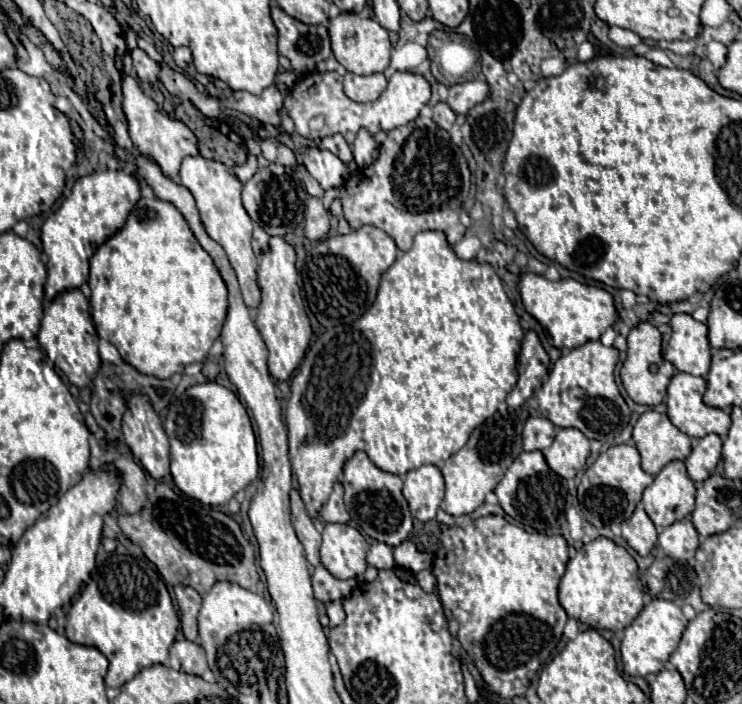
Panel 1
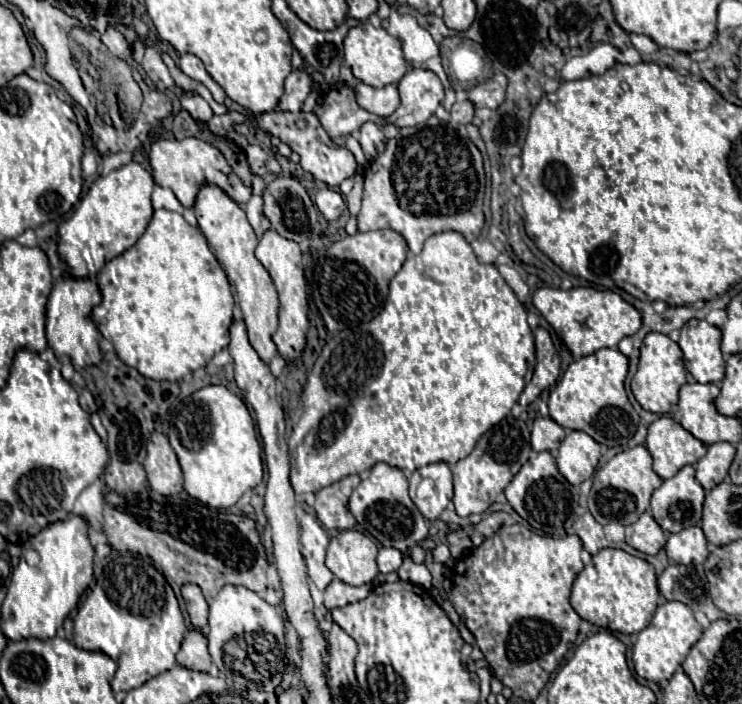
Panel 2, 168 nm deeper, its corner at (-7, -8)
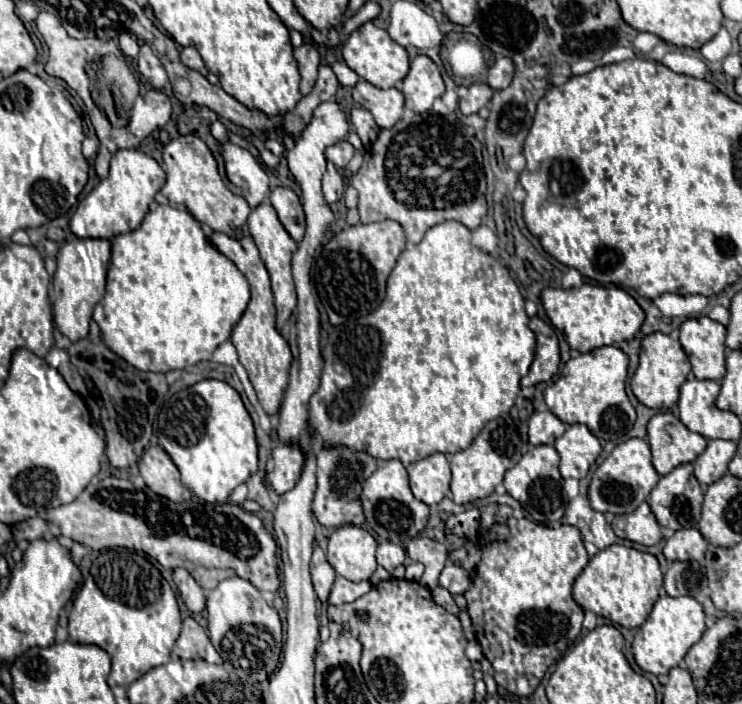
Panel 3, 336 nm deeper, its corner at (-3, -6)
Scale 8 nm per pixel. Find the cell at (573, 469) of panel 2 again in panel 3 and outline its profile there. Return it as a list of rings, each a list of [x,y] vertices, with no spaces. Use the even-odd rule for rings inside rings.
[[[585,424],[567,426],[565,434],[555,440],[555,448],[559,452],[561,464],[559,472],[563,478],[585,478],[591,464],[597,460],[601,452],[599,440],[589,432]]]

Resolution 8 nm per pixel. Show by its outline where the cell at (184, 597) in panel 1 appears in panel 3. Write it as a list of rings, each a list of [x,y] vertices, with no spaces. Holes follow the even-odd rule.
[[[175,568],[173,570],[173,580],[175,580],[175,586],[177,586],[177,590],[179,590],[185,606],[193,614],[203,612],[203,608],[205,608],[205,592],[195,582],[195,578],[185,568]]]

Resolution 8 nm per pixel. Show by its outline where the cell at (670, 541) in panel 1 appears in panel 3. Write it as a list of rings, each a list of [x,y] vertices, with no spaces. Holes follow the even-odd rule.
[[[687,528],[677,530],[667,540],[667,544],[663,546],[663,554],[667,560],[703,560],[707,546],[707,540],[697,528]]]

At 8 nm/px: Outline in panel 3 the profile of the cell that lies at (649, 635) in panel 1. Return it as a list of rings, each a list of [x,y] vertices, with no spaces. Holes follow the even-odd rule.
[[[661,596],[649,618],[645,620],[643,626],[637,628],[635,640],[633,640],[633,656],[637,666],[643,672],[651,672],[655,676],[667,674],[671,668],[675,668],[687,654],[687,650],[699,642],[699,638],[705,632],[705,612],[703,606],[691,598],[691,596]]]

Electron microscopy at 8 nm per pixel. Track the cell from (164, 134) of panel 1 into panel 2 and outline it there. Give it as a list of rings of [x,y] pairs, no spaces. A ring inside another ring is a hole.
[[[187,137],[183,140],[159,138],[149,148],[149,164],[153,168],[155,182],[165,188],[171,188],[183,206],[193,206],[201,184],[215,184],[223,188],[239,204],[247,204],[249,198],[253,196],[253,188],[241,182],[241,178],[233,172],[223,154],[199,138]]]

